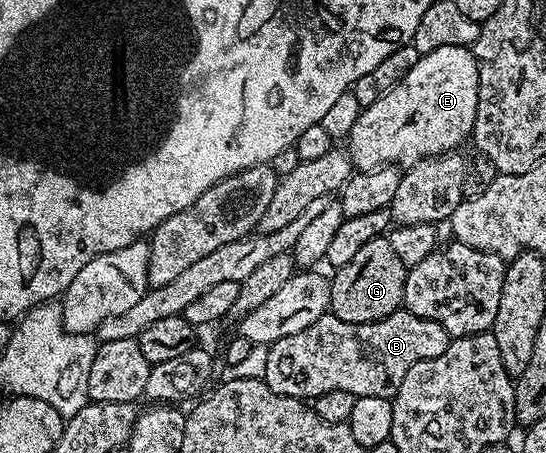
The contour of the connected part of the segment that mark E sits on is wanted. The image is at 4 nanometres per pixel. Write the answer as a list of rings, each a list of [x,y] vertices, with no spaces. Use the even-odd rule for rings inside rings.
[[[441,45],[433,53],[420,55],[417,65],[405,73],[405,77],[381,101],[363,108],[345,140],[345,150],[351,156],[352,168],[359,171],[375,171],[388,165],[410,165],[431,155],[446,155],[459,149],[463,142],[472,138],[477,117],[479,96],[479,63],[471,47]]]

